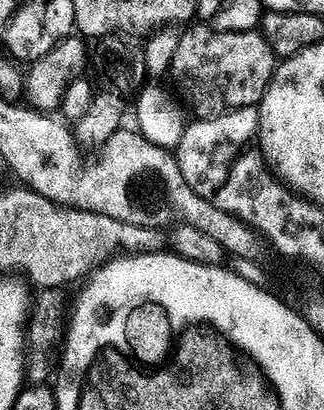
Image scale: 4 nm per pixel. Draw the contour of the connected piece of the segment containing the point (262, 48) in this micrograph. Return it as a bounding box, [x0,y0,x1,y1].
[170,26,278,120]

